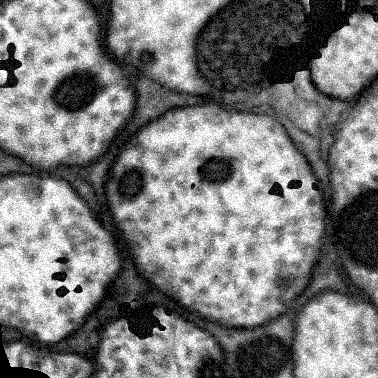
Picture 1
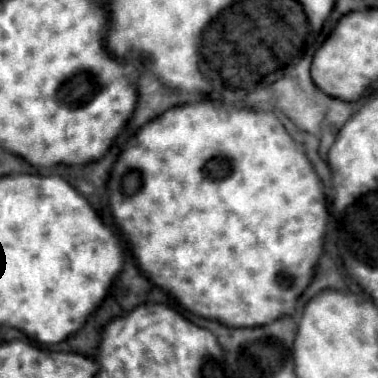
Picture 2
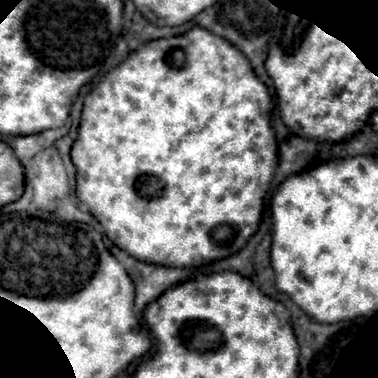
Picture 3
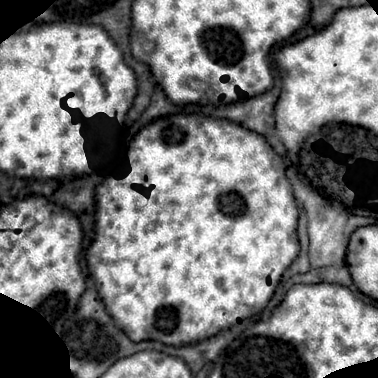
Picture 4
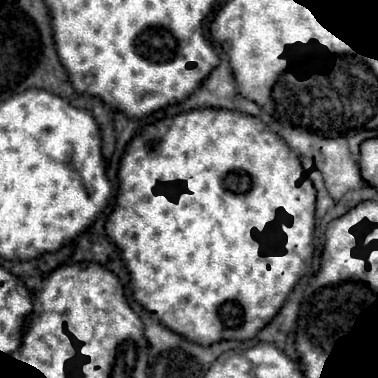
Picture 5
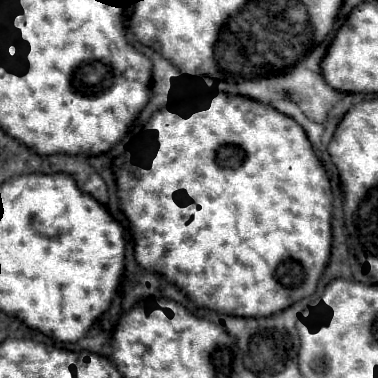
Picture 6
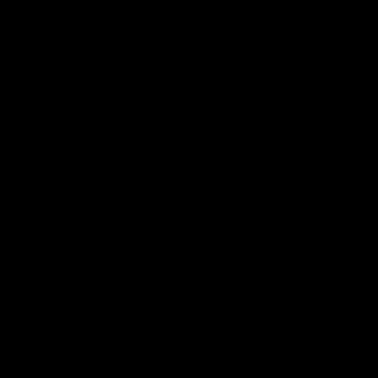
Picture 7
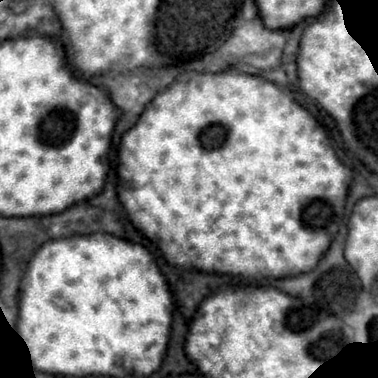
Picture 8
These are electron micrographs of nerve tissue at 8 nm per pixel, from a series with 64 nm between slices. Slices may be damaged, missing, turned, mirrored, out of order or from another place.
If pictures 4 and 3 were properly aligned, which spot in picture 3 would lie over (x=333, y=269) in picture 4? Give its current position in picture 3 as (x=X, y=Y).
(x=28, y=151)

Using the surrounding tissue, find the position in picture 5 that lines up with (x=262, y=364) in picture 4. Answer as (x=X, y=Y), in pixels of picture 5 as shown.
(x=334, y=311)

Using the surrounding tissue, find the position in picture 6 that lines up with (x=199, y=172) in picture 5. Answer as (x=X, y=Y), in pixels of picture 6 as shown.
(x=189, y=169)

